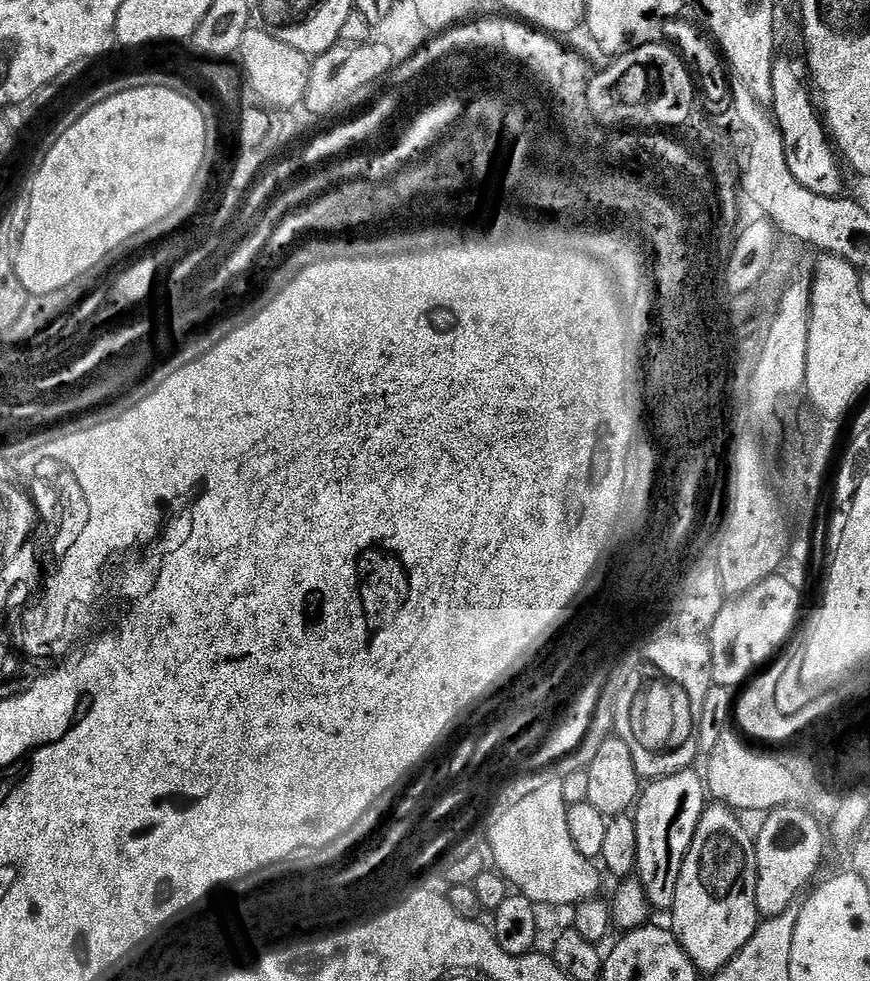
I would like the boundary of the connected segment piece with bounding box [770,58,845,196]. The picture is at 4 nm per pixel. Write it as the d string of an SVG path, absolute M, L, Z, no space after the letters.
M778 58L774 62L772 67L774 98L770 105L770 115L780 128L782 146L786 154L786 166L790 166L790 174L794 174L794 178L798 178L798 182L802 182L806 190L814 190L814 194L838 196L845 191L844 178L836 162L838 154L822 121L821 113L818 111L817 101L806 87L802 72L801 76L799 70L790 61Z

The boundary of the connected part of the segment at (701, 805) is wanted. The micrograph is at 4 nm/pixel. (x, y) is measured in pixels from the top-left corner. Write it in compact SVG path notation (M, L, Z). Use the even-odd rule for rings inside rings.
M675 772L653 779L648 789L639 793L634 804L638 830L638 858L635 875L644 888L645 898L653 909L671 909L674 890L686 850L706 807L706 787L701 773Z

